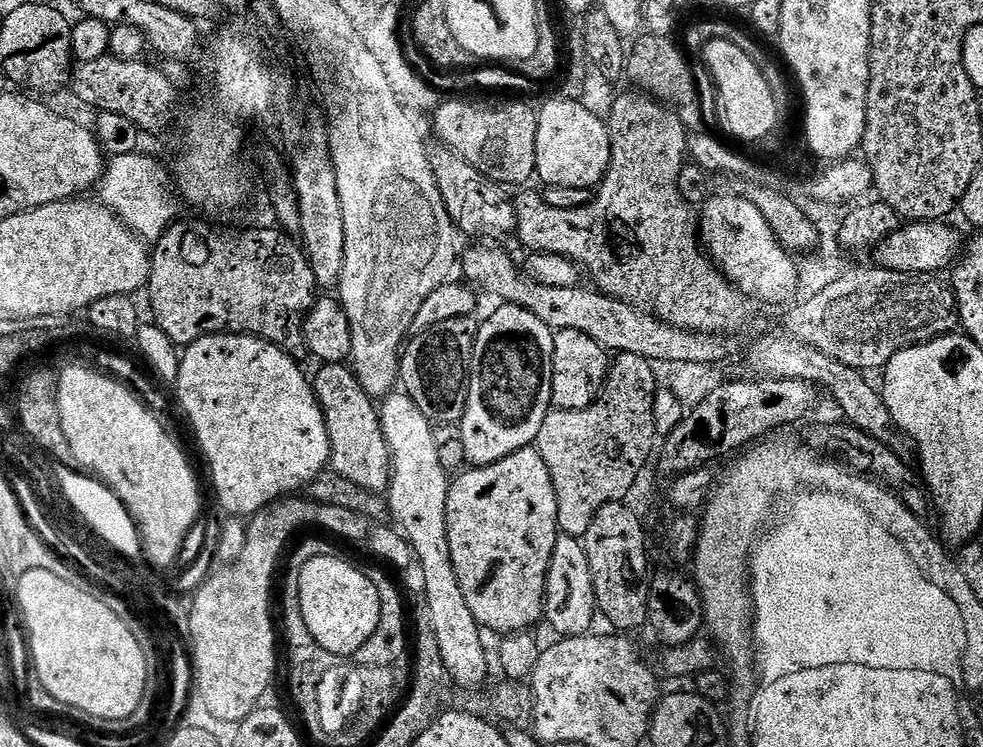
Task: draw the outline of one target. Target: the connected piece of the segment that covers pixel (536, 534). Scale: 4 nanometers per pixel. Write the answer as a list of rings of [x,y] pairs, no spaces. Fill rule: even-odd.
[[[532,446],[518,450],[514,454],[510,454],[506,458],[502,458],[493,464],[487,464],[481,468],[469,467],[467,471],[468,472],[462,473],[456,481],[454,479],[451,481],[448,490],[448,501],[446,502],[446,530],[448,531],[448,553],[450,554],[450,562],[452,563],[452,569],[456,575],[458,586],[460,588],[466,588],[466,590],[470,590],[470,592],[476,592],[476,586],[478,586],[478,582],[482,582],[482,578],[486,576],[488,566],[492,566],[492,562],[498,558],[498,554],[508,552],[510,548],[522,546],[522,548],[526,550],[526,546],[534,546],[534,552],[538,550],[540,556],[542,556],[542,560],[545,560],[545,562],[546,558],[544,558],[544,556],[552,556],[558,535],[558,525],[556,523],[556,495],[554,494],[554,486],[550,478],[550,470],[546,466],[546,462],[542,462],[539,452]]]

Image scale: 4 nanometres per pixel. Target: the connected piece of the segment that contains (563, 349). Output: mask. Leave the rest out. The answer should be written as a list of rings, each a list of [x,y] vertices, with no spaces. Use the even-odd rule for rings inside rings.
[[[562,328],[550,336],[550,375],[546,380],[546,396],[551,407],[562,412],[573,412],[590,406],[596,399],[610,367],[610,356],[598,342],[578,334],[578,330]]]

